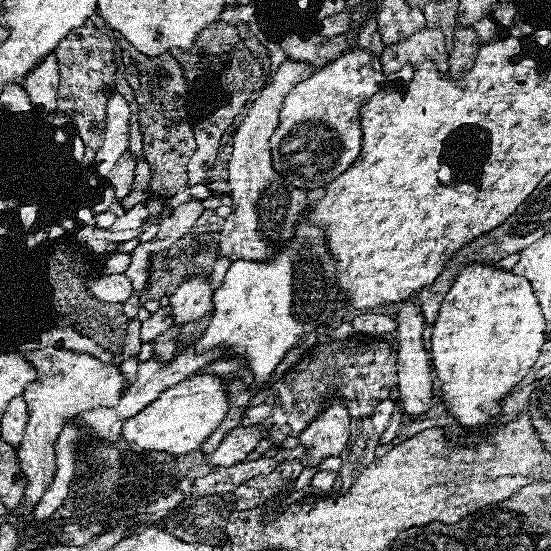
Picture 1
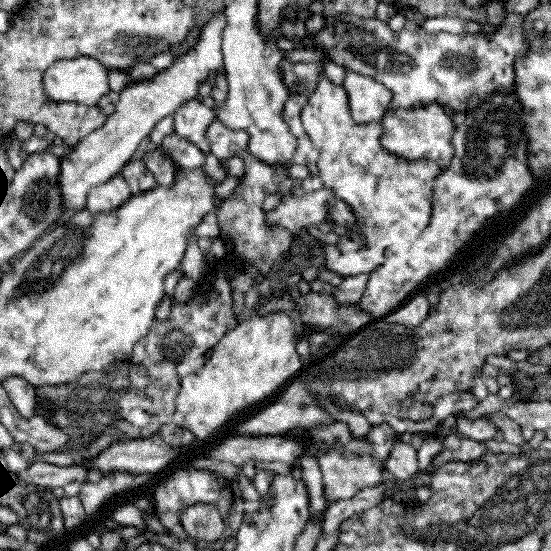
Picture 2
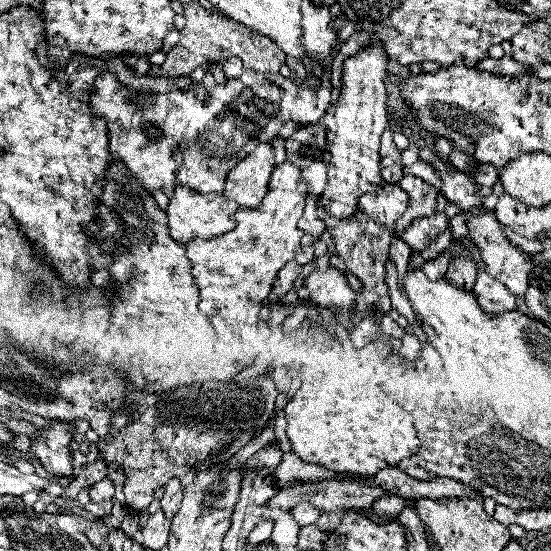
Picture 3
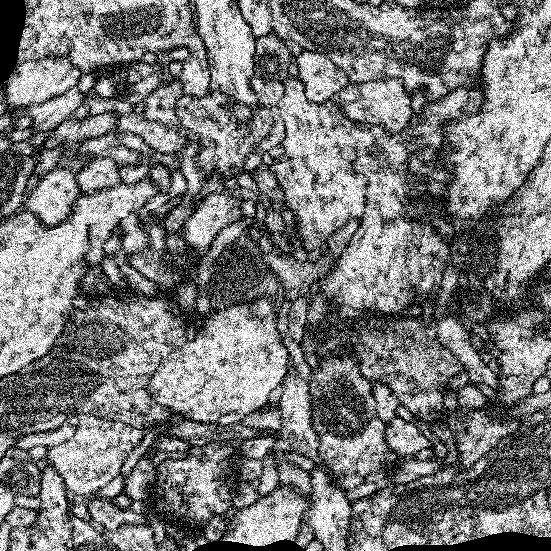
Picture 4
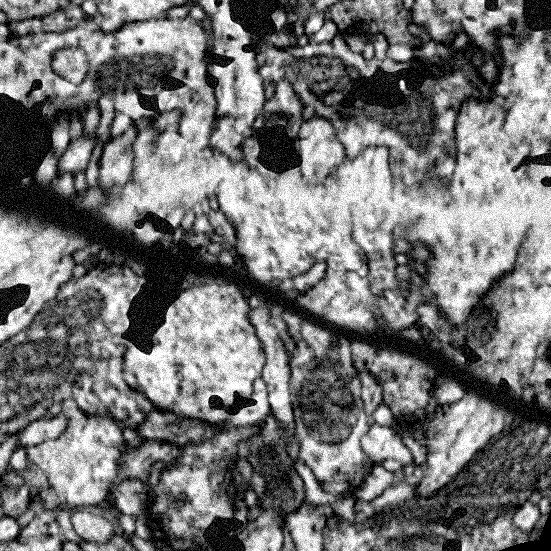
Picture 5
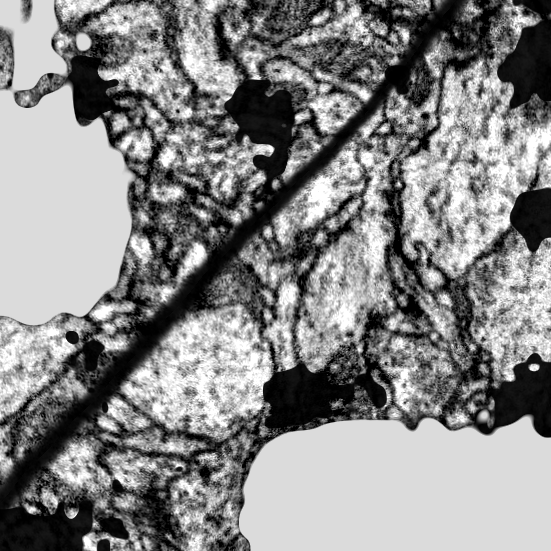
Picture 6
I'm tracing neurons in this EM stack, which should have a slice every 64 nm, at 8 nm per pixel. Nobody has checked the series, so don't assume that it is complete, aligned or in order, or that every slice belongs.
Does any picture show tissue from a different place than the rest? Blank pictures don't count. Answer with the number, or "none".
1

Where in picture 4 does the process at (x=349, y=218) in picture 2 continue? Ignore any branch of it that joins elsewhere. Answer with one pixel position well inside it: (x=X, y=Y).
(x=269, y=186)

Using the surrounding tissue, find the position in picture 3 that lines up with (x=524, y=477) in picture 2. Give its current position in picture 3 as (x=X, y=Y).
(x=62, y=537)

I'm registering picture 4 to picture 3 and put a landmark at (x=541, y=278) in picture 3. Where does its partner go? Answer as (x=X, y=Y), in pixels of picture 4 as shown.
(x=6, y=172)

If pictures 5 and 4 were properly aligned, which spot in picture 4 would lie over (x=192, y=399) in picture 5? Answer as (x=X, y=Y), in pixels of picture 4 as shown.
(x=208, y=410)

